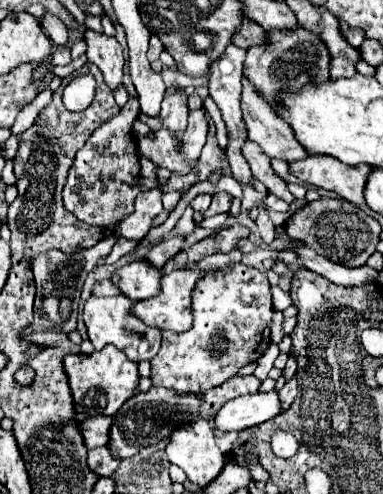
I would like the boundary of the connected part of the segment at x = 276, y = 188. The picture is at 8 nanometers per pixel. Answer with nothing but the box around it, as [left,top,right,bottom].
[242,142,294,202]

